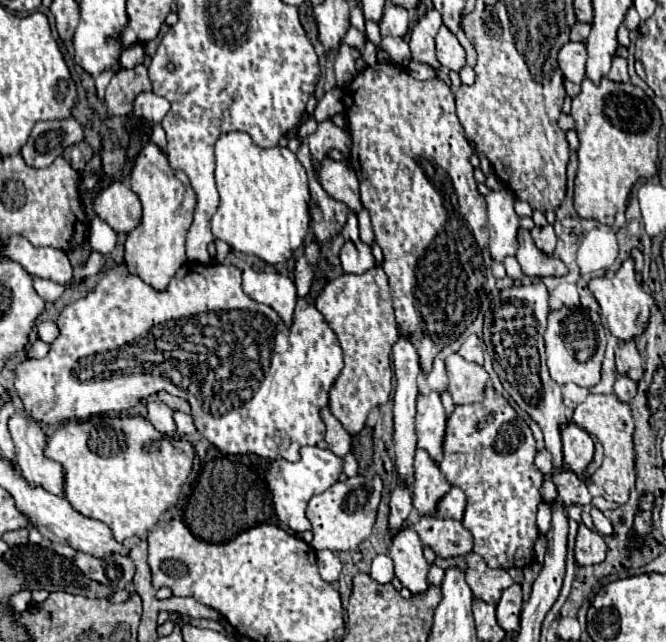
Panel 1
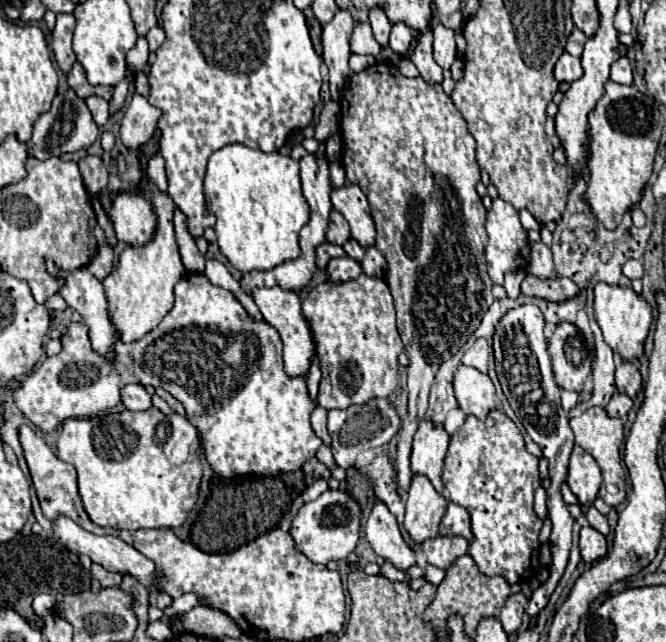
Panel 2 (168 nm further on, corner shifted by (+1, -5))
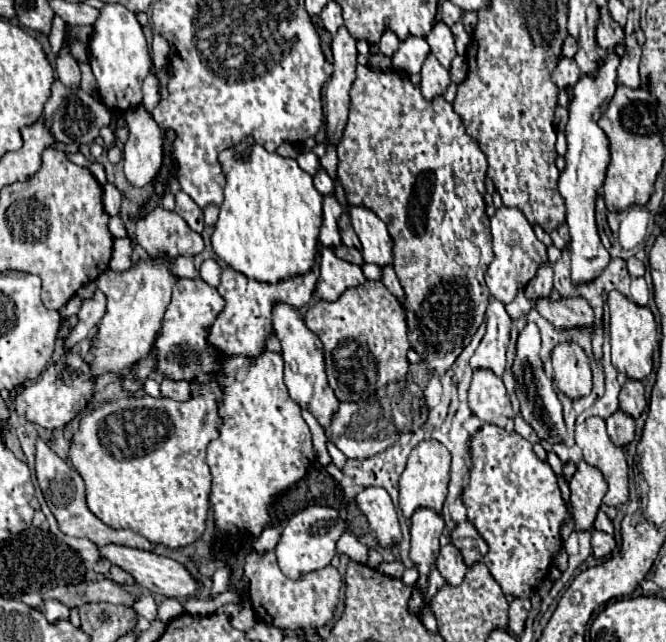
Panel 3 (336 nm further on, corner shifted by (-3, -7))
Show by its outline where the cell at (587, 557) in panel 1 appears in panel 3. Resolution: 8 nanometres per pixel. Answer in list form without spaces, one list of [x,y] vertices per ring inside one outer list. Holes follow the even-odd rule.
[[[593,531],[593,539],[591,539],[591,547],[593,547],[593,555],[597,559],[611,555],[611,551],[615,549],[615,537],[603,531]]]

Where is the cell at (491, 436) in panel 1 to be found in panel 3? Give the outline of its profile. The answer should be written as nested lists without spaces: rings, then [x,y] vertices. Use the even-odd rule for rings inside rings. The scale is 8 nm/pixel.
[[[483,425],[483,429],[471,437],[471,477],[467,489],[463,491],[463,503],[467,507],[469,521],[489,545],[489,553],[485,555],[483,563],[495,581],[505,593],[519,599],[529,599],[531,591],[547,577],[553,557],[561,551],[561,527],[571,517],[571,505],[563,501],[557,487],[557,475],[549,463],[543,463],[535,455],[531,443],[521,435],[497,425]]]

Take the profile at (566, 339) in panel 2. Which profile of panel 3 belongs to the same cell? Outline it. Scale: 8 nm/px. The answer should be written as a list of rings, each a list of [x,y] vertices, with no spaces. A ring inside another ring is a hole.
[[[563,343],[551,351],[555,385],[569,399],[591,393],[591,369],[585,351],[575,343]]]

